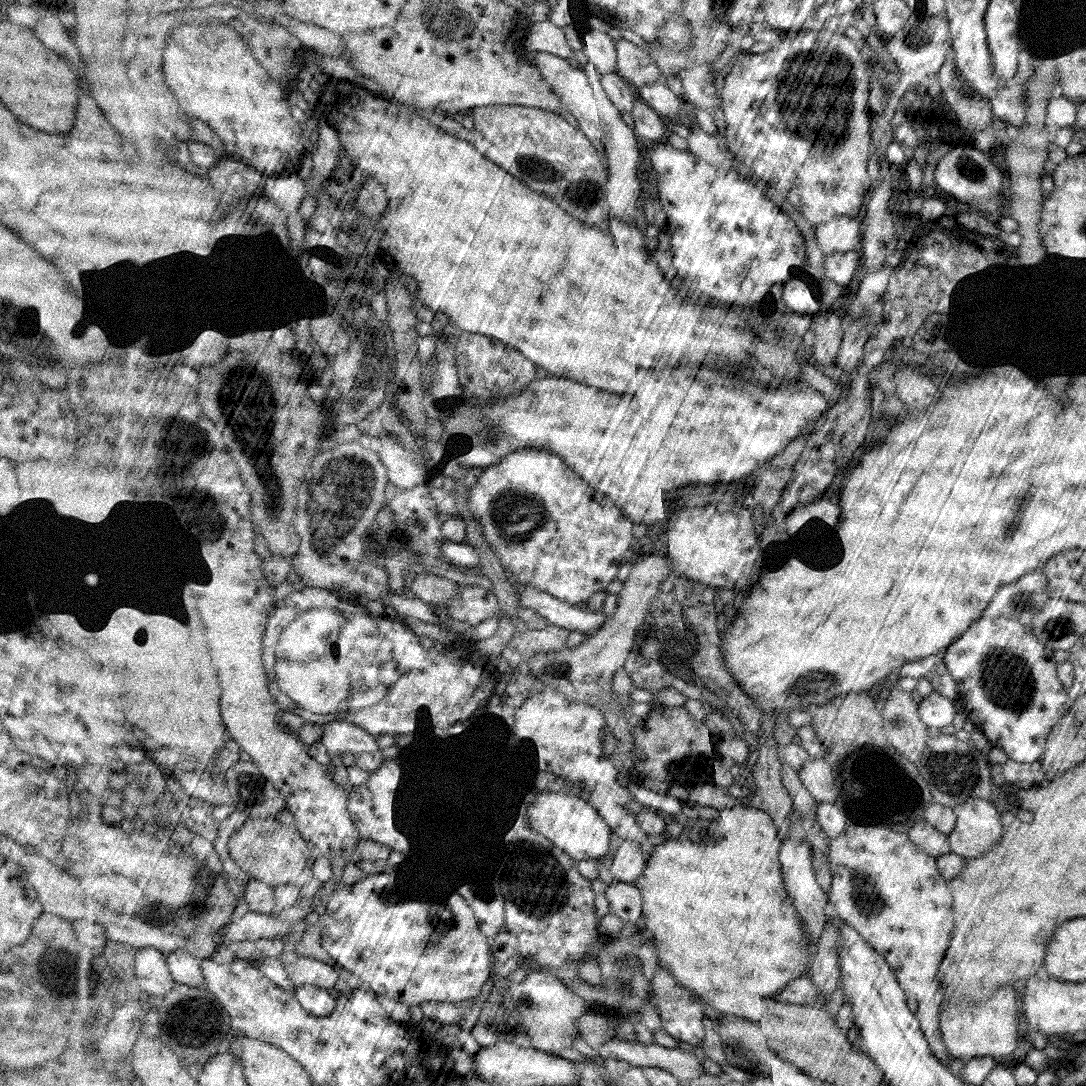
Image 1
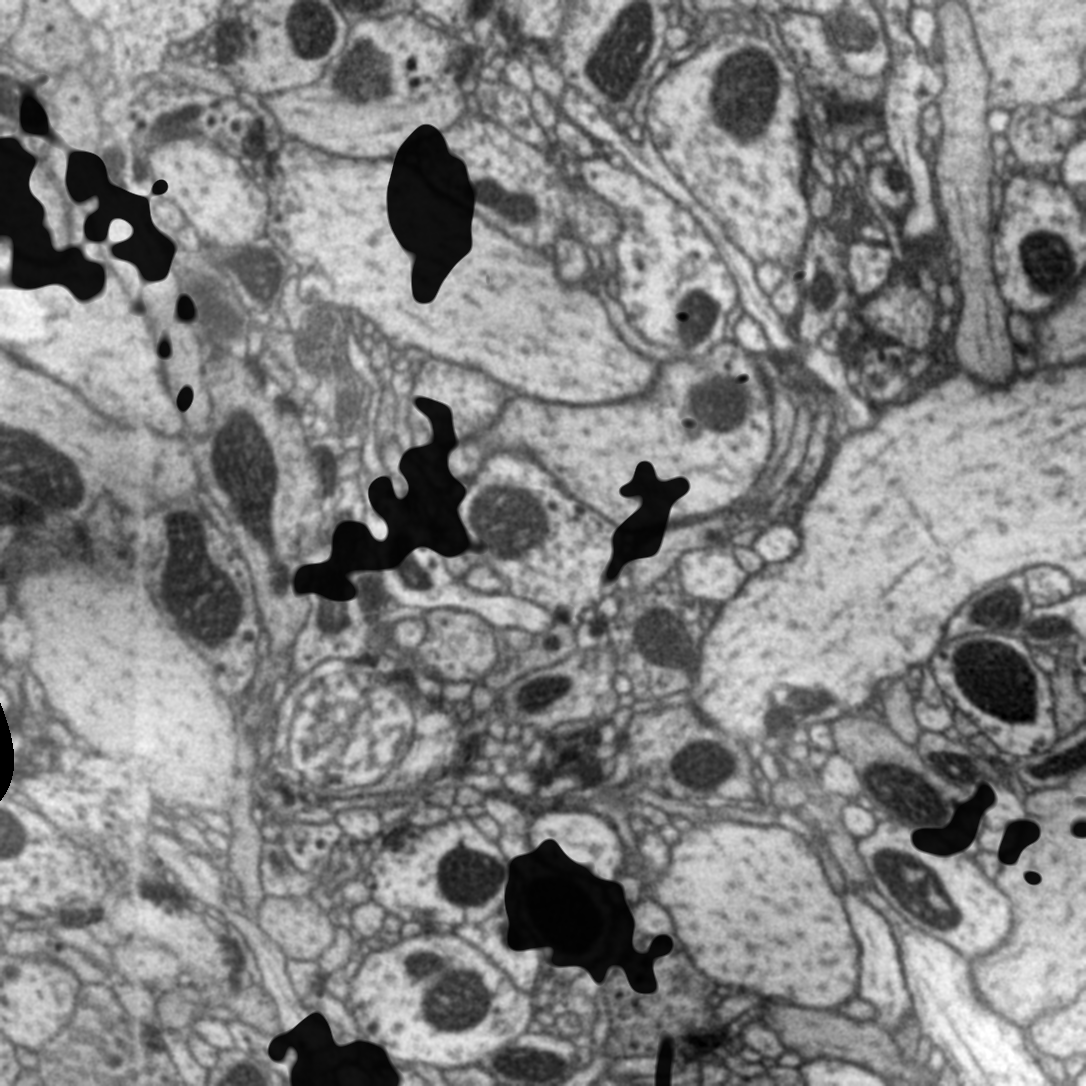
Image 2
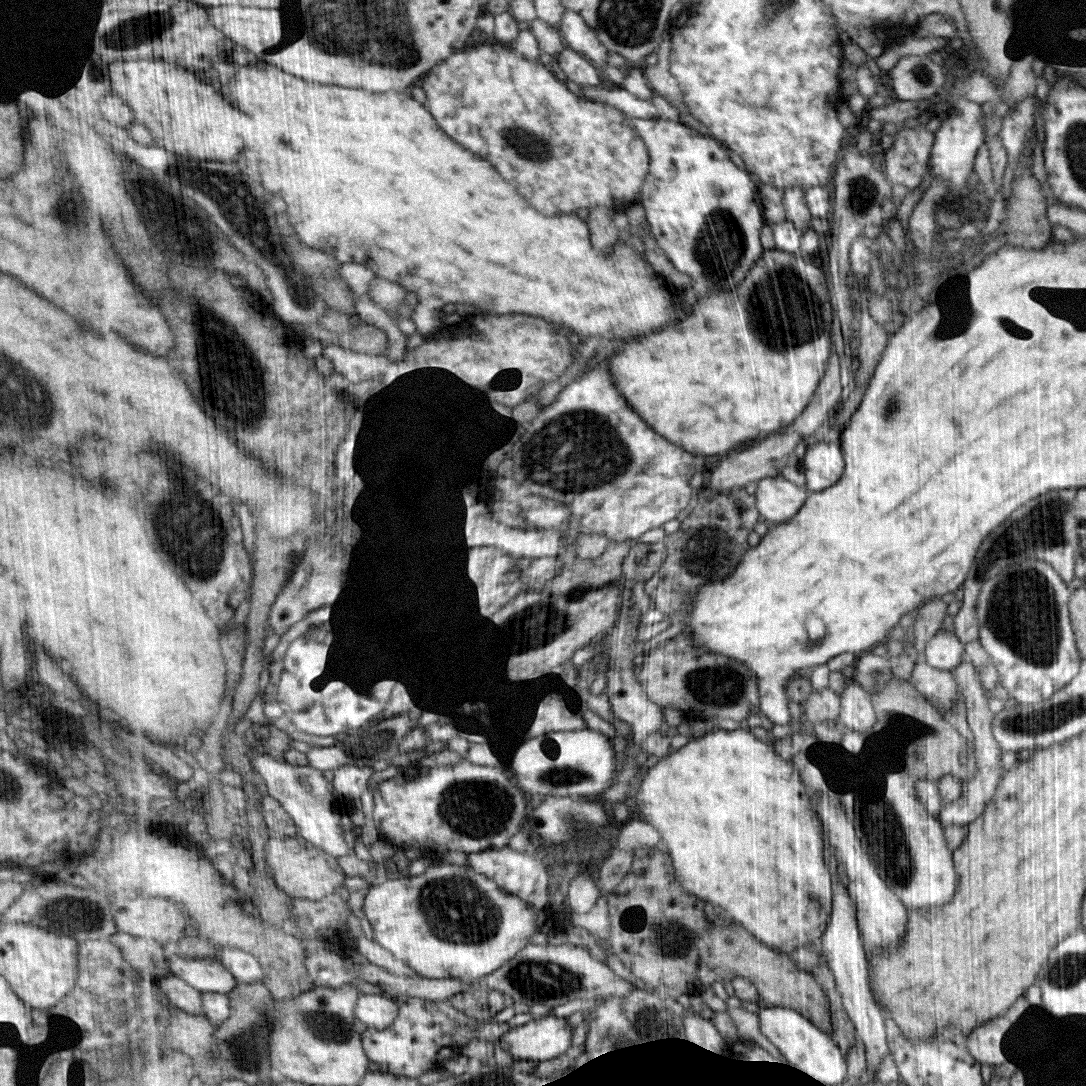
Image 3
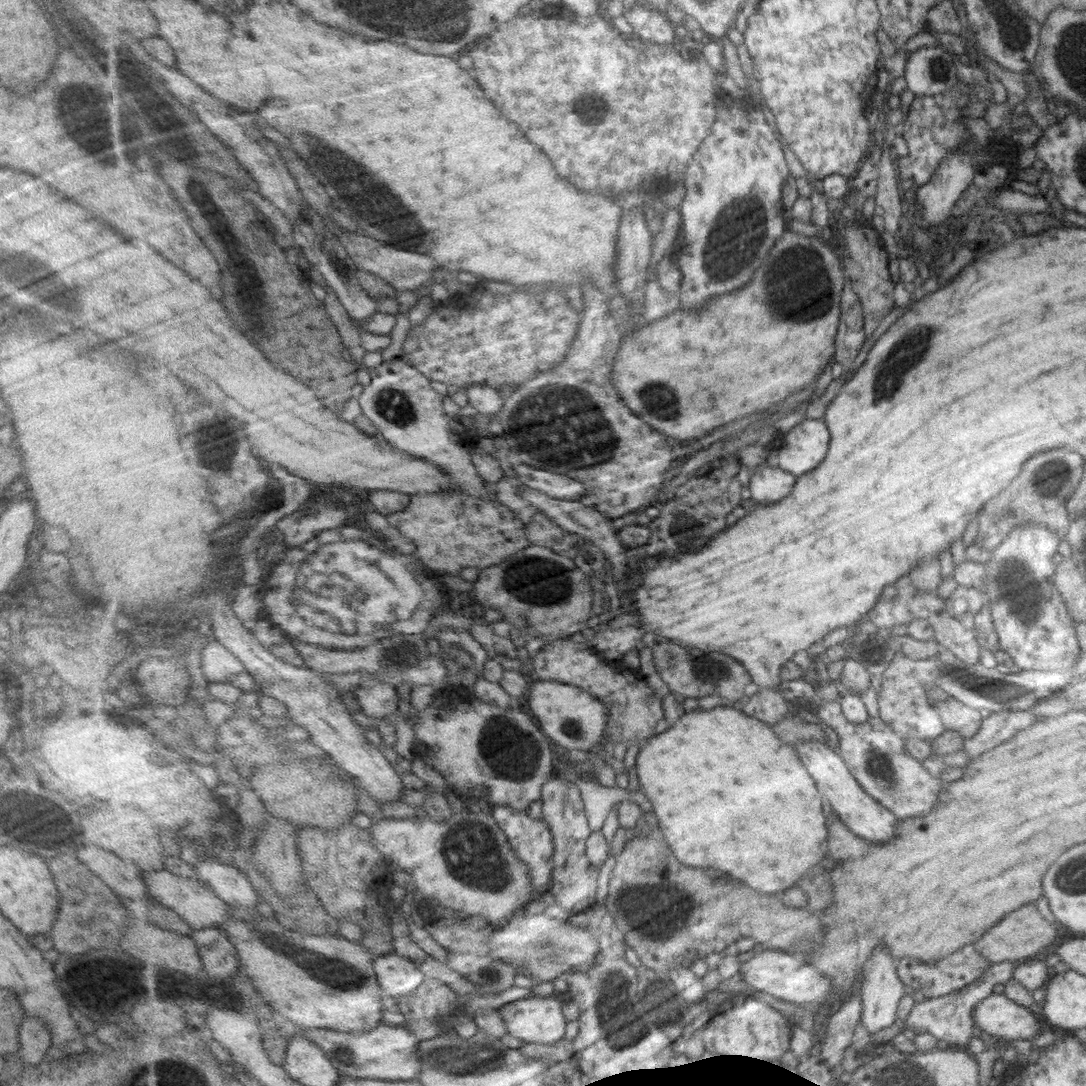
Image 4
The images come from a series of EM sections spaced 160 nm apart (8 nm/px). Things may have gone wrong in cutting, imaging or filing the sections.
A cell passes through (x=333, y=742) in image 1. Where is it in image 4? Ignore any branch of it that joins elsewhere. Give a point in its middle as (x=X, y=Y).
(x=378, y=698)

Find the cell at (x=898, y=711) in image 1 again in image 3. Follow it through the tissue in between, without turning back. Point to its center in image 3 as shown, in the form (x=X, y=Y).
(x=930, y=618)

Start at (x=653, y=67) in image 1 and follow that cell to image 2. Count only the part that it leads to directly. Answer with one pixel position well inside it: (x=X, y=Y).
(x=550, y=78)

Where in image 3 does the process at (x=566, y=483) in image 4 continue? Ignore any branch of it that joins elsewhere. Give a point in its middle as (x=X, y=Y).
(x=544, y=514)

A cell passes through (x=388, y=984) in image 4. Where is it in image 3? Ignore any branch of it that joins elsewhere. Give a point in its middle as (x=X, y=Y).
(x=375, y=1012)

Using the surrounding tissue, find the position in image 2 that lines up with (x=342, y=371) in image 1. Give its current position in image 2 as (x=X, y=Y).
(x=323, y=420)

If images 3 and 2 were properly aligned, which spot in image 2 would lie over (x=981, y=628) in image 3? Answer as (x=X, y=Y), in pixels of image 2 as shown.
(x=955, y=692)

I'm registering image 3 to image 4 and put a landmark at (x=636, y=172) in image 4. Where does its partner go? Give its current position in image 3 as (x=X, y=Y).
(x=589, y=202)

